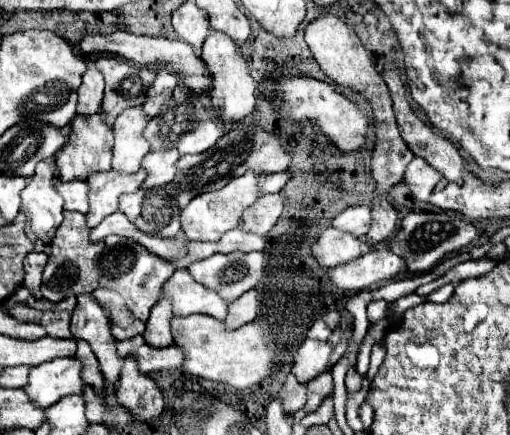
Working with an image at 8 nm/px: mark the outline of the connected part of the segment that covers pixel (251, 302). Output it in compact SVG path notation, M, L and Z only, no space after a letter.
M247 291L245 295L241 295L239 299L235 299L229 309L227 309L227 317L225 317L225 329L233 331L245 323L251 323L257 315L259 315L261 307L259 307L259 295L257 291Z

